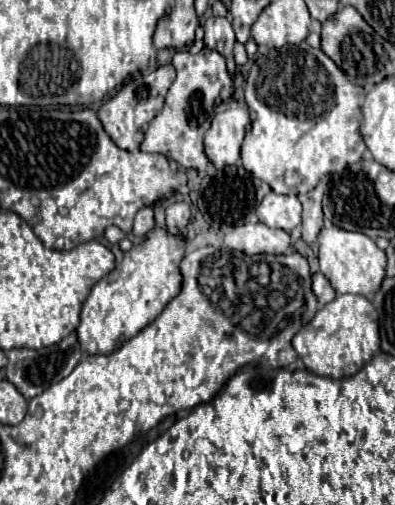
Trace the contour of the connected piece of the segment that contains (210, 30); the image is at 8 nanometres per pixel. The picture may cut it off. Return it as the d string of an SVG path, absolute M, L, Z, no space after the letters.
M207 17L203 23L205 29L205 45L209 49L219 51L225 57L227 70L233 75L237 69L235 59L233 59L233 43L235 43L235 33L225 17Z

